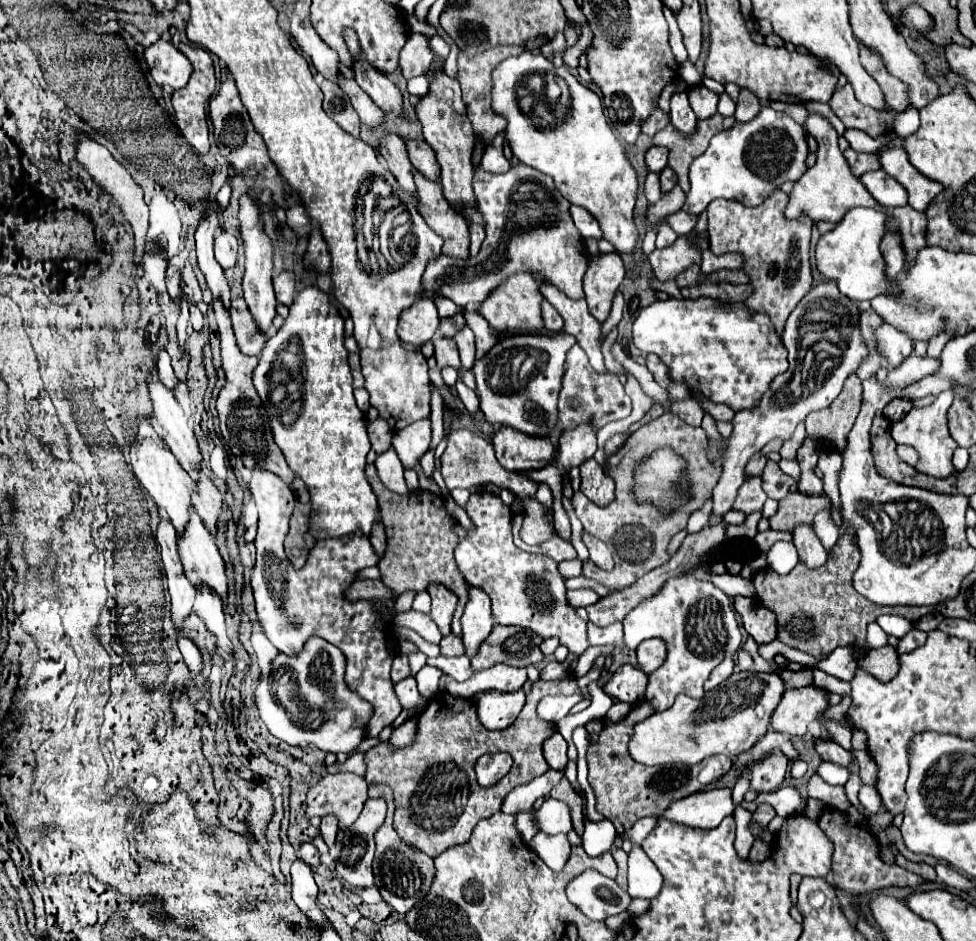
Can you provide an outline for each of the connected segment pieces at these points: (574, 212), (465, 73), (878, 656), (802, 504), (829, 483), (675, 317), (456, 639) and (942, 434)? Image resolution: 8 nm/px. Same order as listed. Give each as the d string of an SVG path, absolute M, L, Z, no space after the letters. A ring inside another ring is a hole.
M571 206L569 212L571 212L571 218L573 218L573 222L575 222L575 226L577 226L577 230L581 232L583 238L595 238L595 240L599 240L603 236L599 224L593 220L593 216L585 208Z
M497 46L485 54L479 54L475 58L467 58L465 54L459 54L459 72L457 72L457 80L461 84L461 90L463 90L463 102L467 106L467 116L471 120L471 126L473 126L473 132L475 132L475 138L477 140L483 140L485 144L491 142L497 134L503 132L505 128L505 120L495 116L493 110L491 110L491 72L493 68L503 62L505 58L509 56L517 56L525 52L521 46Z
M883 646L883 648L877 648L877 650L867 650L859 658L859 666L863 670L867 670L869 674L873 674L875 678L879 678L881 682L887 682L899 670L897 650L893 646Z
M791 492L779 502L779 510L773 518L769 518L769 522L773 530L793 534L795 526L799 526L801 522L813 527L813 520L821 510L831 512L831 500L825 494L807 496L807 494Z
M823 450L819 454L819 464L823 472L823 492L833 500L835 510L841 514L841 500L839 500L839 490L837 490L837 474L841 472L843 458L835 450Z
M711 298L697 300L659 300L649 308L643 308L637 320L633 322L633 344L641 352L655 352L671 370L671 378L701 390L709 400L723 402L733 410L743 410L755 406L765 390L769 390L769 382L787 370L787 352L781 344L781 338L775 334L773 324L765 314L753 314L739 304L719 304Z
M455 634L445 636L439 646L441 646L441 654L443 656L461 656L461 654L465 654L463 638L461 636L455 636Z
M953 390L941 392L939 398L935 398L935 402L931 406L925 408L913 408L909 410L909 414L891 424L891 436L897 444L909 444L915 448L915 452L919 454L917 460L917 470L921 470L921 474L929 474L933 478L949 478L951 474L955 474L955 466L951 462L953 452L957 448L957 442L953 442L949 430L947 430L947 408L951 406L955 394Z

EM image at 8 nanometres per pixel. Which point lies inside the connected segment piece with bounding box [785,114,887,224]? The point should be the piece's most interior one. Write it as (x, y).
(828, 191)

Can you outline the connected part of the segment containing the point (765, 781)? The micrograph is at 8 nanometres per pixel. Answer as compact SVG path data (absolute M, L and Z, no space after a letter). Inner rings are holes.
M775 750L769 754L769 758L755 762L751 768L751 790L753 792L775 792L787 772L787 758Z

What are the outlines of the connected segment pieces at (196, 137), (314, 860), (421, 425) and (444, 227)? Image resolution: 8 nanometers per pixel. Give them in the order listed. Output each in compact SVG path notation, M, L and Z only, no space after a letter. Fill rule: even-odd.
M177 44L177 48L191 60L193 64L193 74L189 84L183 90L173 92L171 104L173 104L173 124L179 128L179 132L183 134L183 138L195 148L195 152L199 156L209 152L209 128L207 128L207 104L209 98L213 96L215 90L215 72L213 72L213 60L211 54L199 46L191 46L191 44Z
M301 844L301 848L299 848L299 858L305 862L305 864L309 864L309 866L317 866L319 864L319 854L317 854L317 850L315 850L315 846L313 844Z
M429 418L413 422L413 424L405 426L403 430L395 432L391 444L393 444L403 468L417 472L420 488L441 495L439 486L423 474L423 468L419 464L421 456L429 450L429 444L431 444L431 422L429 422Z
M413 168L417 210L425 218L427 226L443 236L443 254L453 258L469 258L469 226L449 202L443 198L443 188L437 182L427 180L417 168Z

